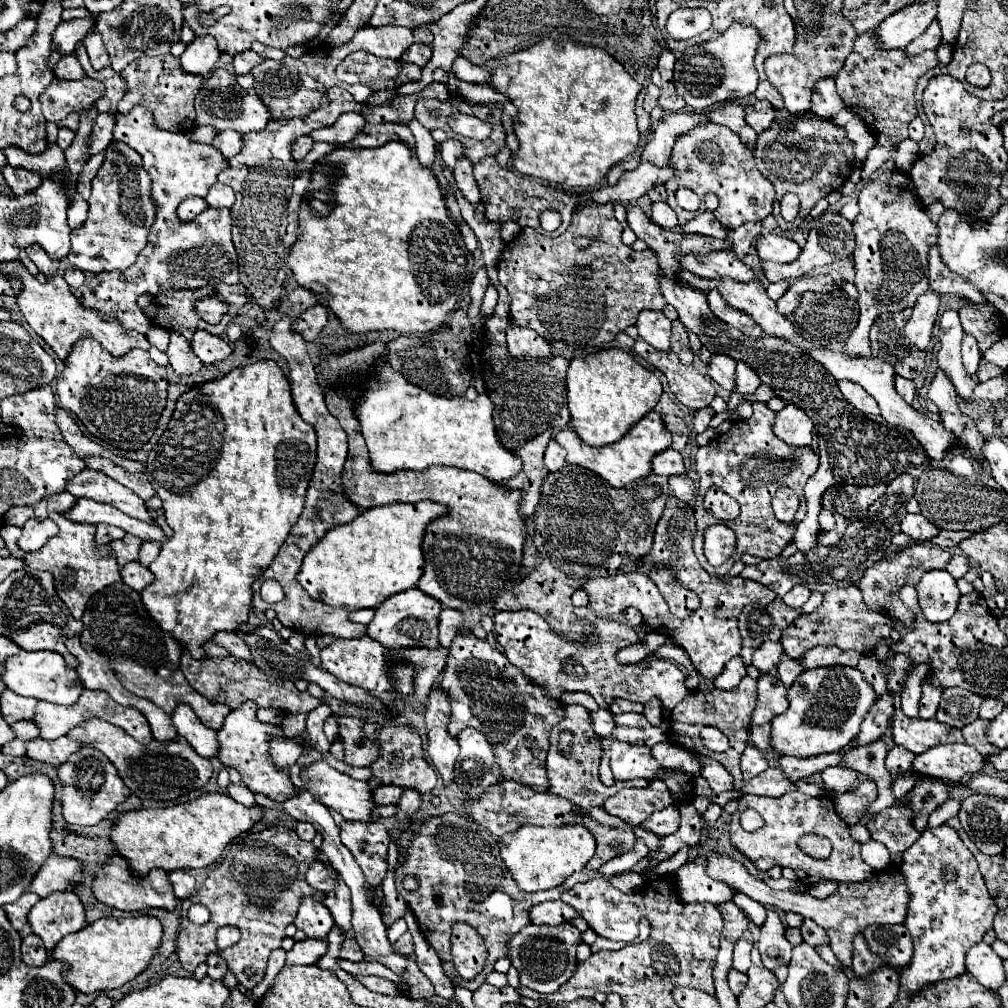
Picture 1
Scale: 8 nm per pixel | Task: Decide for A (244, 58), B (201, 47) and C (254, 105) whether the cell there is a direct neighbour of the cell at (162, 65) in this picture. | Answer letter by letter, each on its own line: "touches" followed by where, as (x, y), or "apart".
A: apart
B: touches (189, 72)
C: touches (194, 101)

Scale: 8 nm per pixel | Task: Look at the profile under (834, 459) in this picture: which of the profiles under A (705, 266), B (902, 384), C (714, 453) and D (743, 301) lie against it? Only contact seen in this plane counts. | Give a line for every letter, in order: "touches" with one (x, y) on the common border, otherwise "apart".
A: touches (699, 256)
B: apart
C: touches (804, 497)
D: touches (688, 284)

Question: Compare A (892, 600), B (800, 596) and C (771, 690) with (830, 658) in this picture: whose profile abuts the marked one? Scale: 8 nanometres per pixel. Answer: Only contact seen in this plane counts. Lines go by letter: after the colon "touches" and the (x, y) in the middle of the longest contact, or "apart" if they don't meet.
A: apart
B: apart
C: apart

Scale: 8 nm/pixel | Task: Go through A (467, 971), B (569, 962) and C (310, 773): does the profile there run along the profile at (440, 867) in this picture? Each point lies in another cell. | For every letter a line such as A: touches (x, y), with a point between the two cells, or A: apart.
A: touches (451, 953)
B: touches (513, 936)
C: apart

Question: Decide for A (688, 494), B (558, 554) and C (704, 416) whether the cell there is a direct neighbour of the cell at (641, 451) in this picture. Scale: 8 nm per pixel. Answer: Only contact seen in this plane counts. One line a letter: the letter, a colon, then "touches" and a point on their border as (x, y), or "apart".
A: apart
B: touches (605, 479)
C: apart

